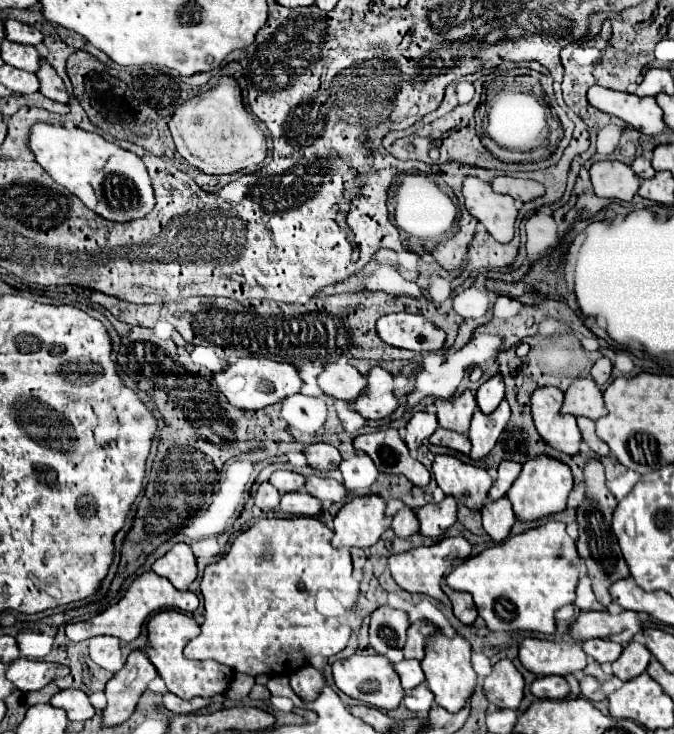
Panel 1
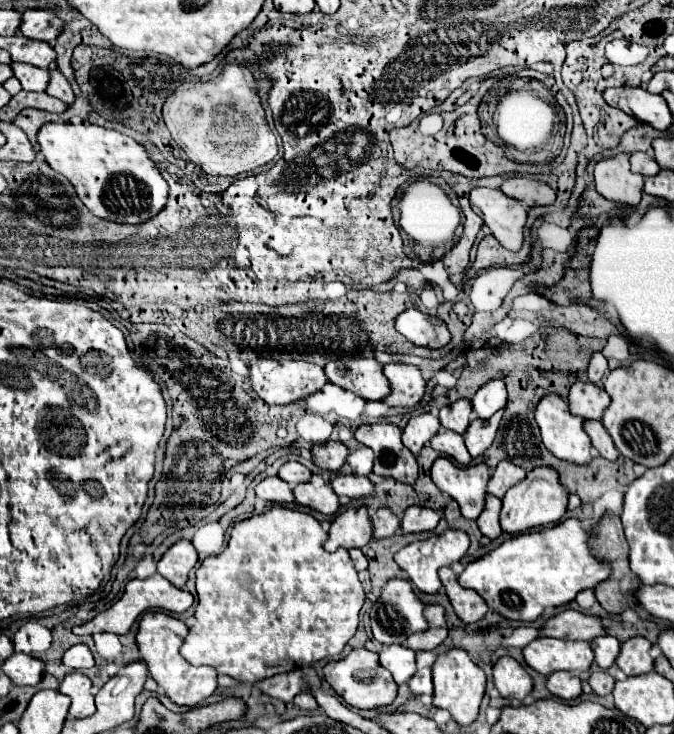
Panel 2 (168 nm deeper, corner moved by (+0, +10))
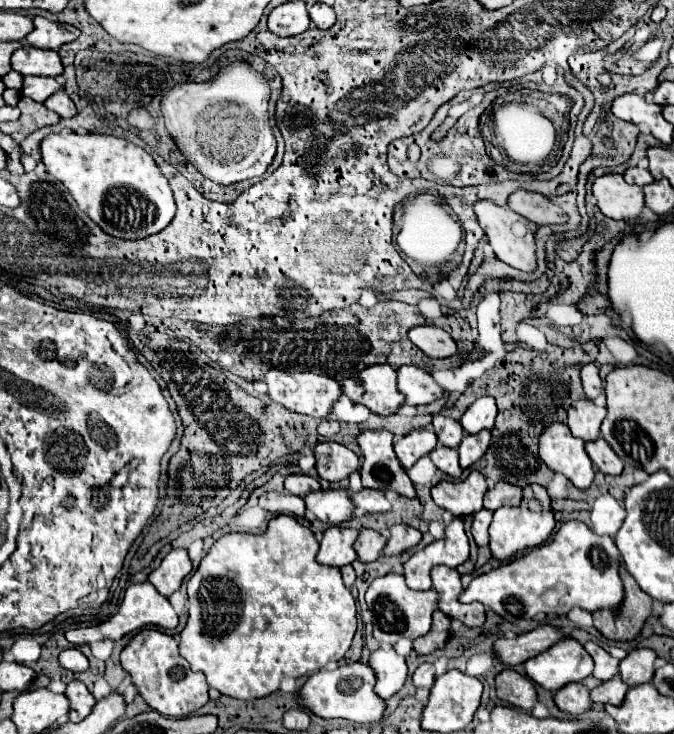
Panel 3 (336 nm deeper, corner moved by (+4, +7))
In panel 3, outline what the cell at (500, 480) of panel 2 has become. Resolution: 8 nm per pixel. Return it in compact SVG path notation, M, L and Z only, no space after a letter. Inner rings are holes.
M499 482L495 484L493 490L487 492L485 496L485 508L487 510L497 510L501 506L519 506L523 500L523 494L521 494L521 488L509 484L509 482Z

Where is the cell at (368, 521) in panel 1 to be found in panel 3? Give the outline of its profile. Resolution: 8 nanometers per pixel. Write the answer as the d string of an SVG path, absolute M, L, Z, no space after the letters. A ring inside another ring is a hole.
M339 526L325 530L319 546L317 562L325 566L337 566L337 568L351 564L355 560L353 544L357 540L357 534L359 532L353 528L339 528Z

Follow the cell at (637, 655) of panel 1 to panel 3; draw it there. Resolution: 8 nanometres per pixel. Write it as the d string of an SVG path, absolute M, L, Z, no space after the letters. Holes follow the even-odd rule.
M649 648L631 650L627 654L627 658L623 658L621 664L619 664L621 680L629 688L635 688L639 684L651 682L653 672L655 672L655 660L657 660L657 654L653 650L649 650Z

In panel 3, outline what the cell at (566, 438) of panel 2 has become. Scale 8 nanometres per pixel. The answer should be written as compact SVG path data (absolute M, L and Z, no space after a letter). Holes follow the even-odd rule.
M551 424L539 438L539 456L553 470L563 474L575 488L591 486L595 470L585 452L585 442L571 436L565 424Z

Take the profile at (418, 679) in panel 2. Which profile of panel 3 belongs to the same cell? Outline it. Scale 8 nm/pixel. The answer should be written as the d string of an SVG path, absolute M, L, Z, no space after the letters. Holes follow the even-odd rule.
M421 664L413 674L413 684L417 688L431 688L435 680L435 666L433 664Z

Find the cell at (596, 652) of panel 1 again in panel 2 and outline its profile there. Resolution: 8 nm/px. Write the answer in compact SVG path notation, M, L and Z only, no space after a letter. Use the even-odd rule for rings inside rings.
M603 635L603 637L595 637L591 641L591 649L595 653L595 663L601 669L609 669L615 663L617 655L619 655L621 643L611 635Z

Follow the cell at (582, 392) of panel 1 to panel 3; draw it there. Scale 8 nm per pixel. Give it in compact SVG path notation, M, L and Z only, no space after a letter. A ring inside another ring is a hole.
M583 398L583 400L577 400L569 408L567 426L571 428L571 434L575 438L593 442L599 438L599 426L601 426L603 418L605 418L605 408L599 408L591 400Z

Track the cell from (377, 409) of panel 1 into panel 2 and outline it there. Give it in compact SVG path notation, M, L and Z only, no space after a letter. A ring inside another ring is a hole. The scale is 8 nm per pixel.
M389 363L383 367L383 375L391 381L391 393L383 399L389 407L413 407L425 393L425 379L419 369L403 363Z

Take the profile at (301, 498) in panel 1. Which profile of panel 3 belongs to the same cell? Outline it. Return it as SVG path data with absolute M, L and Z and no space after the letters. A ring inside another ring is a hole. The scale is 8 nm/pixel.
M319 490L311 492L303 498L307 504L307 512L327 524L339 526L341 522L349 522L353 518L353 500L347 490Z

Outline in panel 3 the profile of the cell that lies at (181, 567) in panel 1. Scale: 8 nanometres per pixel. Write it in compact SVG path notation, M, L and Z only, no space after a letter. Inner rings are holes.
M177 548L177 550L171 550L163 558L161 566L149 574L149 582L157 588L157 592L161 596L169 598L175 590L179 590L183 578L191 570L193 570L193 566L191 566L191 560L187 556L187 550Z

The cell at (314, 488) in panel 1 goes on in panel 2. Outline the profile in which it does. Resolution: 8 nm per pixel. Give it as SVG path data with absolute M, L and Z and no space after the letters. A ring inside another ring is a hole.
M335 475L329 479L329 485L339 497L357 499L363 495L373 495L371 481L367 477L359 477L359 475Z

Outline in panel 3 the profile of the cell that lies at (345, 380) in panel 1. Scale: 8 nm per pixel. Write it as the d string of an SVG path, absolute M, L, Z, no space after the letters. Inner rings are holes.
M375 364L365 368L361 374L343 380L343 394L381 416L395 414L405 402L397 388L395 370L389 364Z

